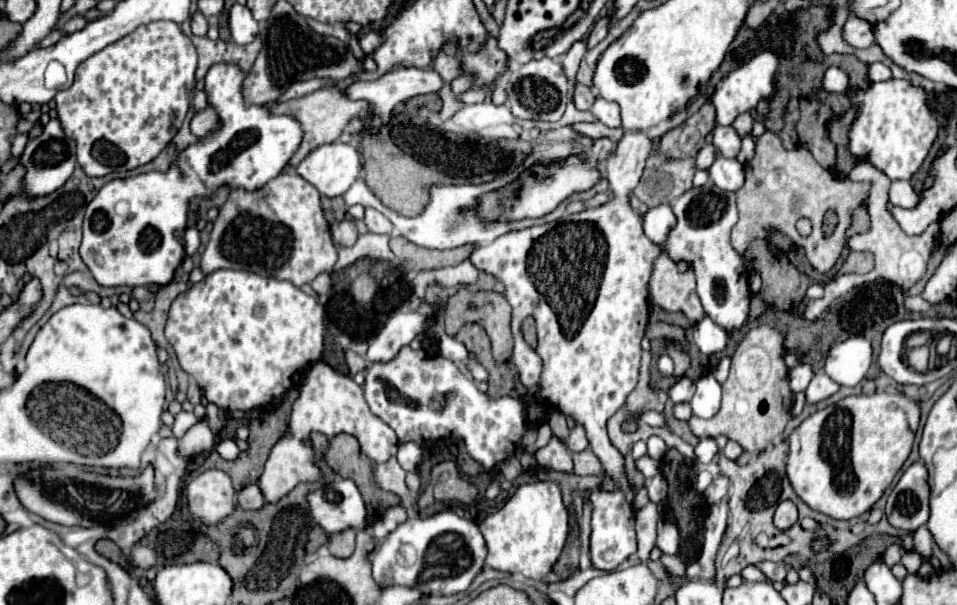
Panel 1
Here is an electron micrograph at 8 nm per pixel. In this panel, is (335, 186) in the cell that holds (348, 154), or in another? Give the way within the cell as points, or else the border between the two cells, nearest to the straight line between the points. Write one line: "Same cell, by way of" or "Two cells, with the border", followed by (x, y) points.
Same cell, by way of (348, 171)

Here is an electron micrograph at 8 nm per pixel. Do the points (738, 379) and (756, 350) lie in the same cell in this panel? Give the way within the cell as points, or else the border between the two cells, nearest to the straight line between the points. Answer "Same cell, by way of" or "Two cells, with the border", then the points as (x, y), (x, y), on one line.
Same cell, by way of (741, 361)

